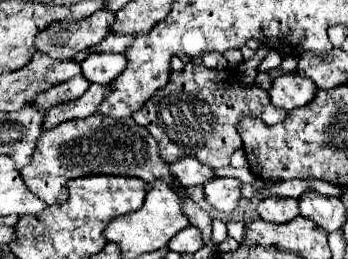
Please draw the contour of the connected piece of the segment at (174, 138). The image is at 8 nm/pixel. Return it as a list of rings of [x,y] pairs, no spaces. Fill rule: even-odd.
[[[187,63],[183,71],[171,73],[167,87],[159,89],[143,109],[133,113],[133,119],[155,137],[165,163],[195,157],[207,167],[227,167],[233,151],[241,147],[237,119],[243,115],[257,115],[267,125],[277,125],[287,113],[273,107],[267,91],[259,85],[243,87],[233,71]]]

